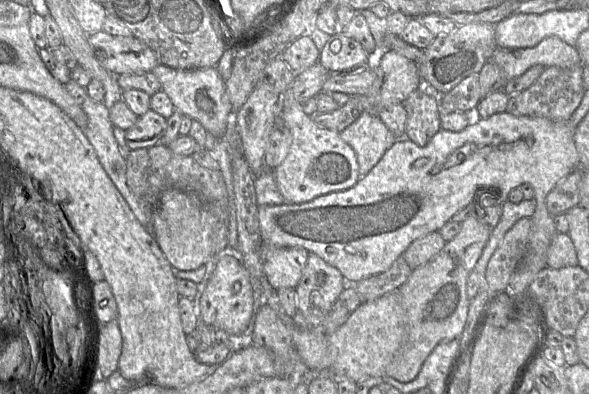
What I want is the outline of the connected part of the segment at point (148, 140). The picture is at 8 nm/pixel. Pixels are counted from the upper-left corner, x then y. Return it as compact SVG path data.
M149 109L126 130L127 145L131 150L160 144L167 129L167 119Z

